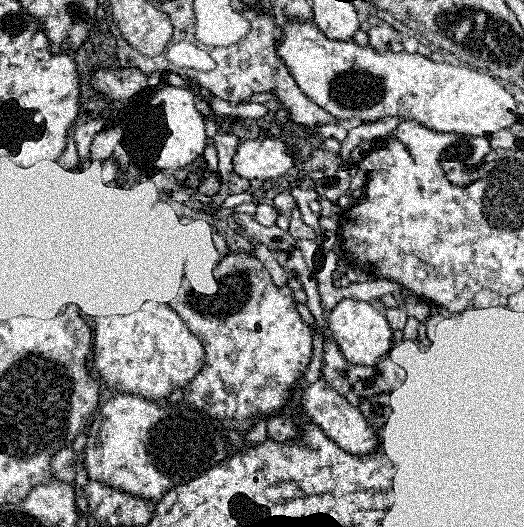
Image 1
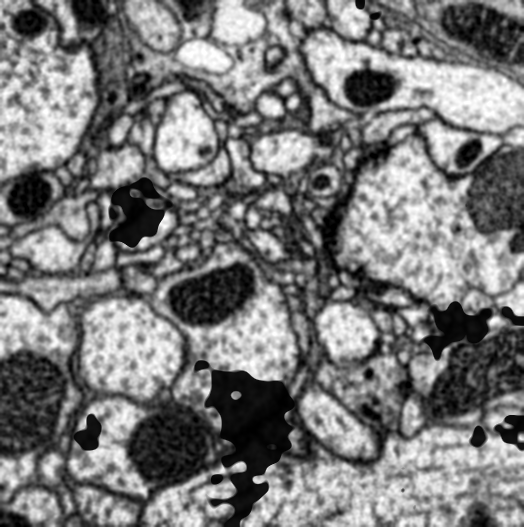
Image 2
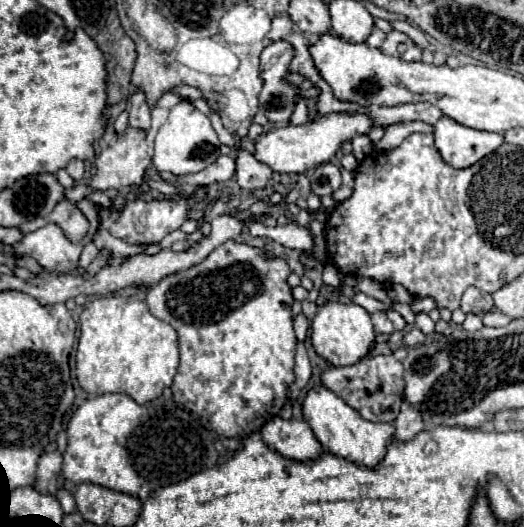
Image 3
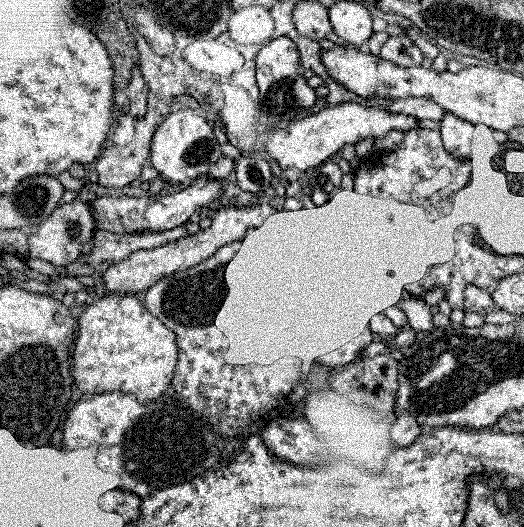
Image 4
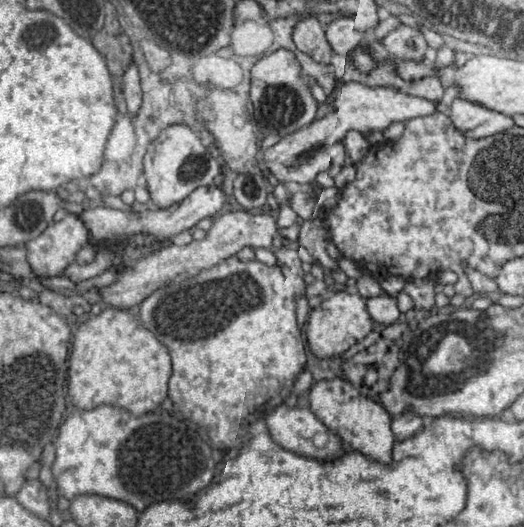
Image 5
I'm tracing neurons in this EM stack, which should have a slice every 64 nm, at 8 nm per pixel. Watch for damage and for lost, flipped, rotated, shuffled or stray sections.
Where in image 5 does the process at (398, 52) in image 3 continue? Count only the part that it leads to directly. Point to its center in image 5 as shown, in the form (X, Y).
(405, 44)

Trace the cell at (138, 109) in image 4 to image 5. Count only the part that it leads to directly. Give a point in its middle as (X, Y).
(132, 91)

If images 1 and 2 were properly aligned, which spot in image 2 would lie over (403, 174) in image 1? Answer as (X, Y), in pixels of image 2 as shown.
(391, 176)

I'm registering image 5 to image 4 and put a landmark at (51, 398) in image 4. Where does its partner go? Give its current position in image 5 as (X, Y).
(47, 411)

